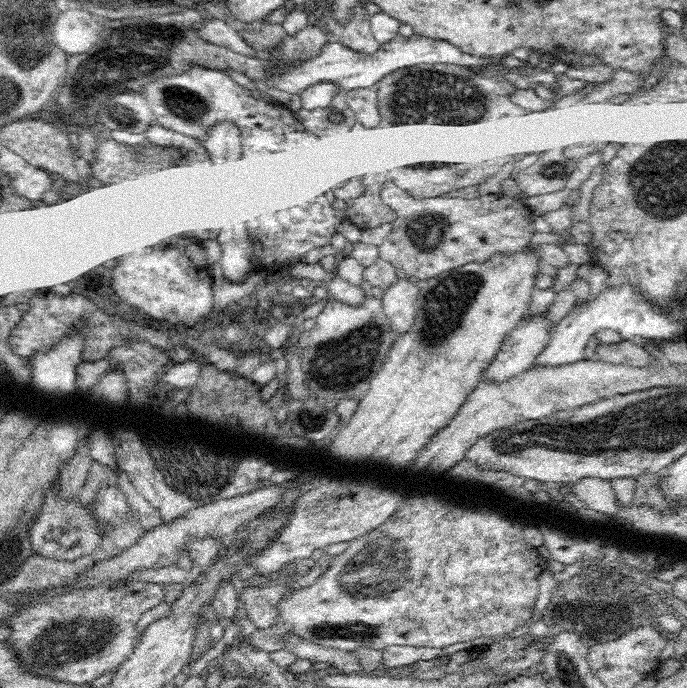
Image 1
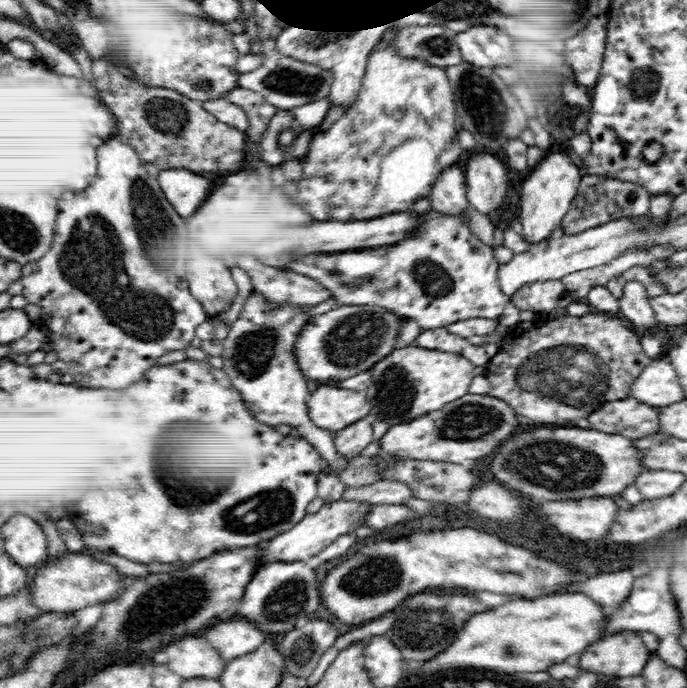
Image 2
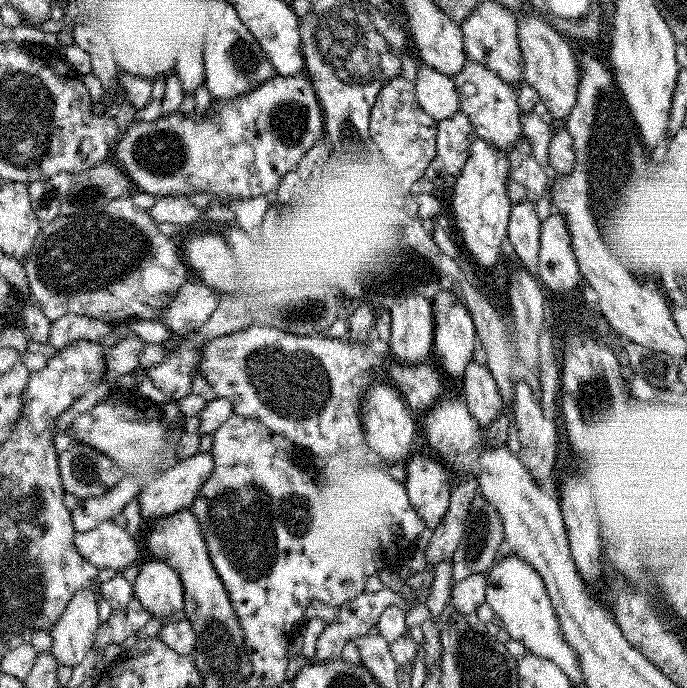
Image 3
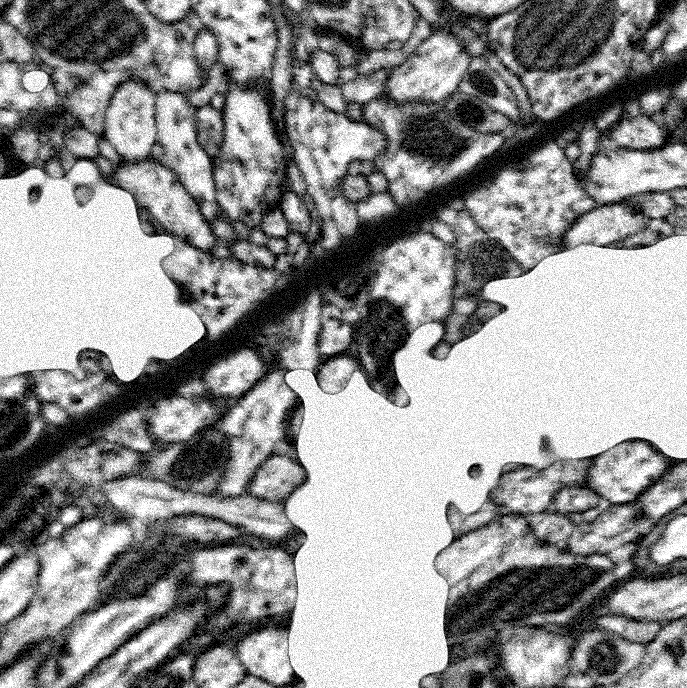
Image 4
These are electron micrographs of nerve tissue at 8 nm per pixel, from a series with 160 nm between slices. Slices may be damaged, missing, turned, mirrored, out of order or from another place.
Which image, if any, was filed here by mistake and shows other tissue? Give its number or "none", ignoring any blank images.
1

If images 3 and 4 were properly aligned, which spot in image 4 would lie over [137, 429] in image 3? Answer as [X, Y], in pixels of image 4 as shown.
[254, 192]

